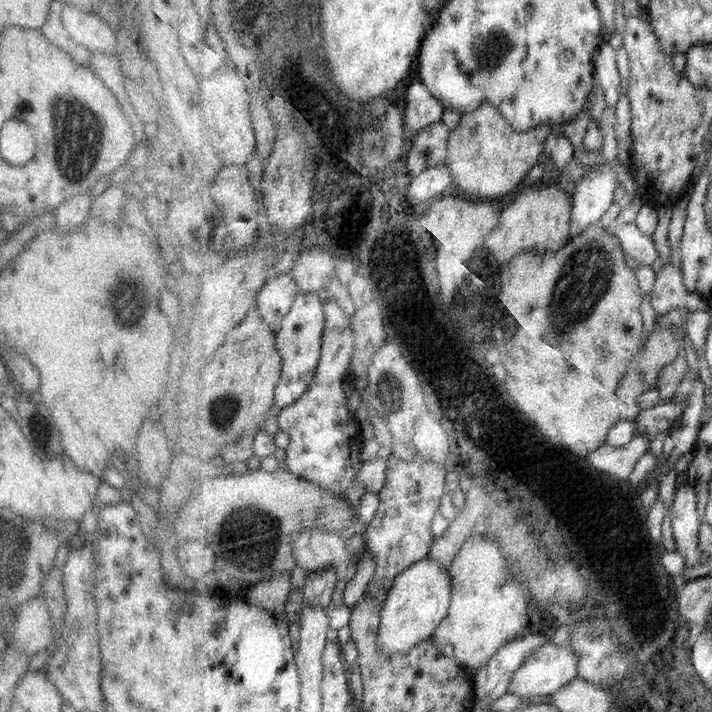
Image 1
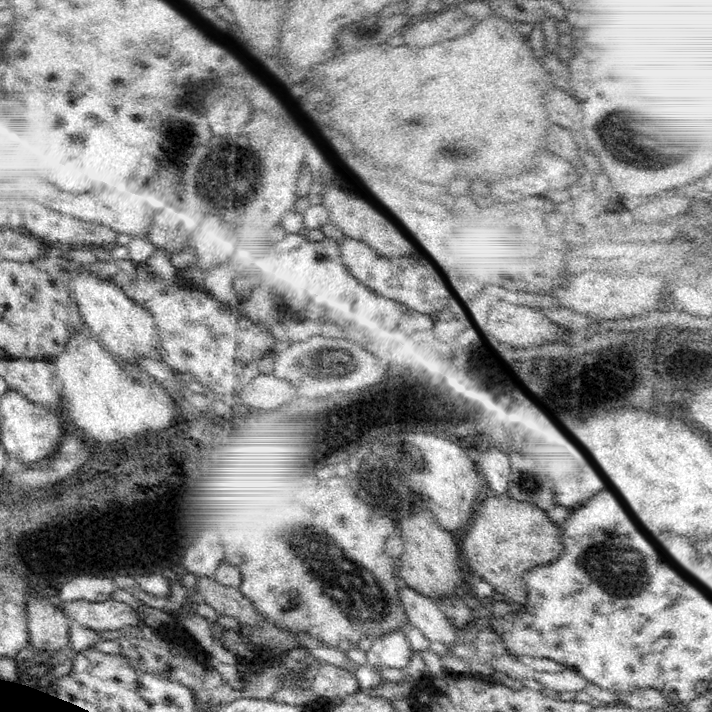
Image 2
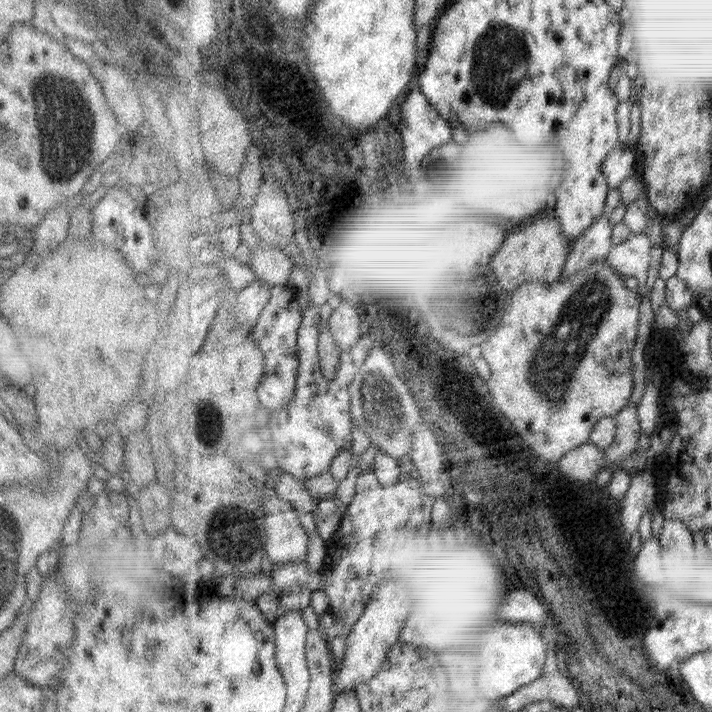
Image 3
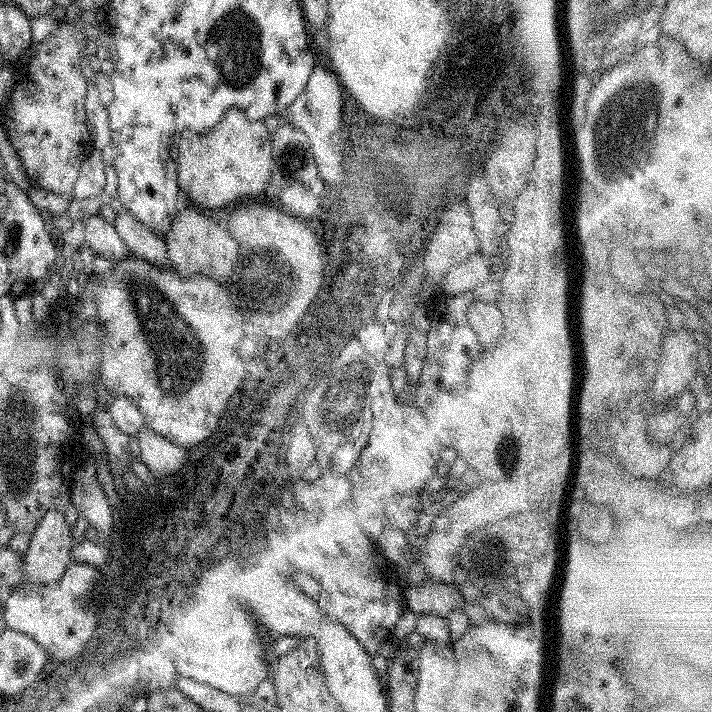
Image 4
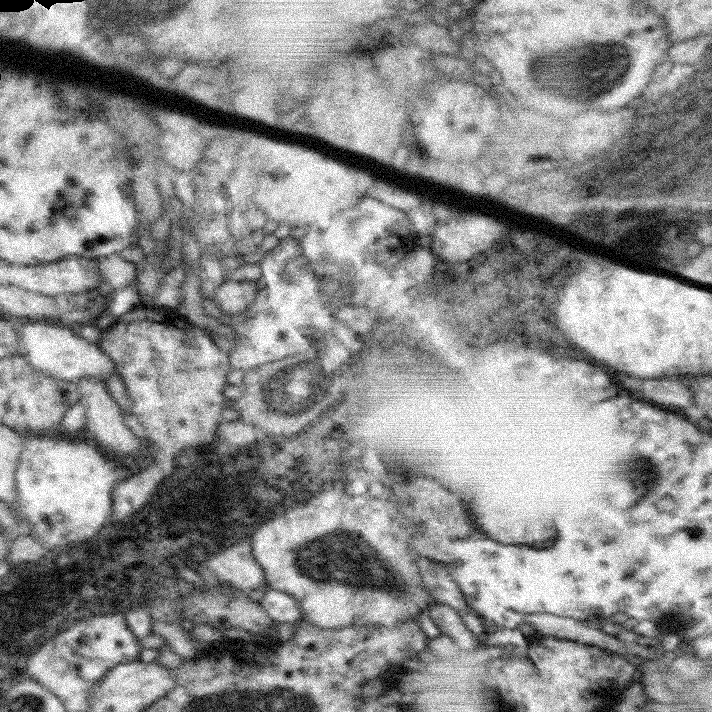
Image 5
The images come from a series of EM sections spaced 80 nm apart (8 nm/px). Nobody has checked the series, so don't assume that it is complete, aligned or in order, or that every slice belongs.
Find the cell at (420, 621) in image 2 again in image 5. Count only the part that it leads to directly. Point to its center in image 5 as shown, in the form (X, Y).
(442, 591)

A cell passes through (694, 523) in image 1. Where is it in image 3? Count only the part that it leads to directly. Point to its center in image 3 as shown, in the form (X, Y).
(679, 547)

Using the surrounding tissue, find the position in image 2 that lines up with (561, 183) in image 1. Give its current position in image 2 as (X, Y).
(467, 604)

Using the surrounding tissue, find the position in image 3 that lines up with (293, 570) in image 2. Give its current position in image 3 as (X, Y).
(585, 367)

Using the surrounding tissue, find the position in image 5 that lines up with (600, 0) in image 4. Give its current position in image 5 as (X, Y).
(711, 102)

